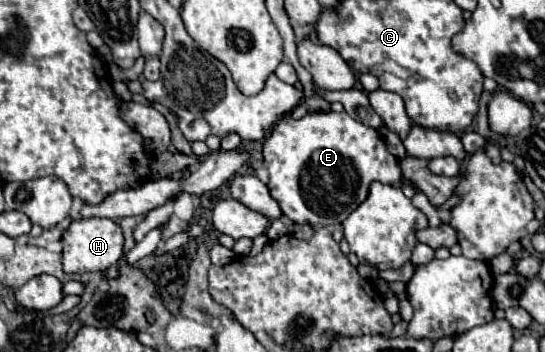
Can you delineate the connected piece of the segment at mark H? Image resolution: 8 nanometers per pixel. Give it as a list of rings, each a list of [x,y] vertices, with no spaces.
[[[89,218],[73,220],[65,230],[63,238],[63,270],[67,274],[75,272],[103,272],[109,266],[117,264],[123,256],[123,234],[121,226],[109,218]]]

